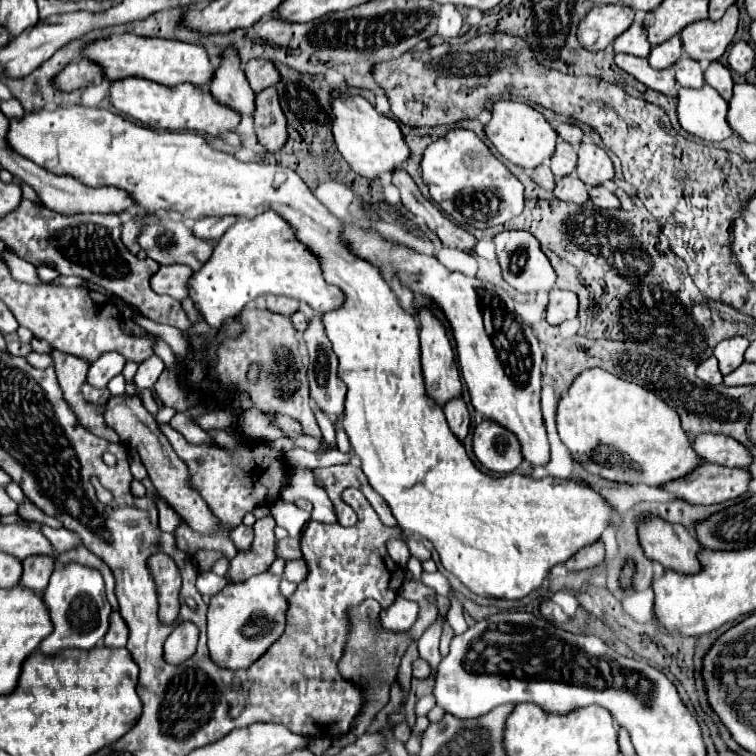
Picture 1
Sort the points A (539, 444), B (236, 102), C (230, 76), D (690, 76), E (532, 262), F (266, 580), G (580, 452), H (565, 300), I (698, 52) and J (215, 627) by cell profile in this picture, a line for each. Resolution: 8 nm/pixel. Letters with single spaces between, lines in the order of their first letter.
A
B C
D
E
F J
G
H
I

